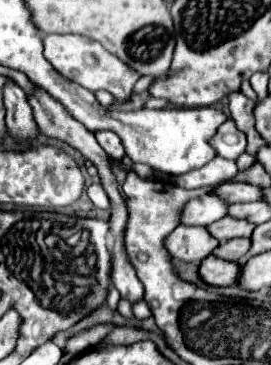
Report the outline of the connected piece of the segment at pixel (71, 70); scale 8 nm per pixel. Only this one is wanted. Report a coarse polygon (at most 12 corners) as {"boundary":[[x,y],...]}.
{"boundary":[[44,36],[44,56],[90,92],[128,100],[136,70],[90,38]]}

